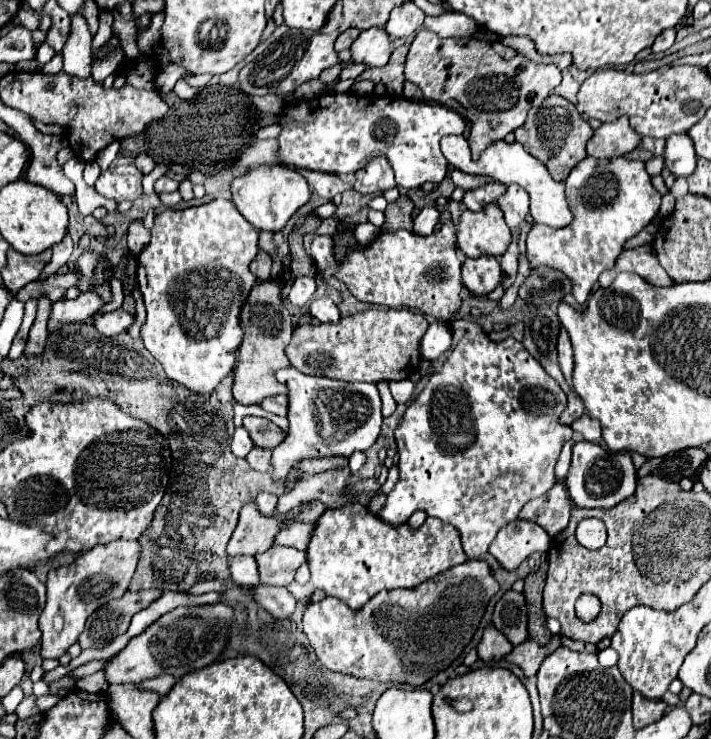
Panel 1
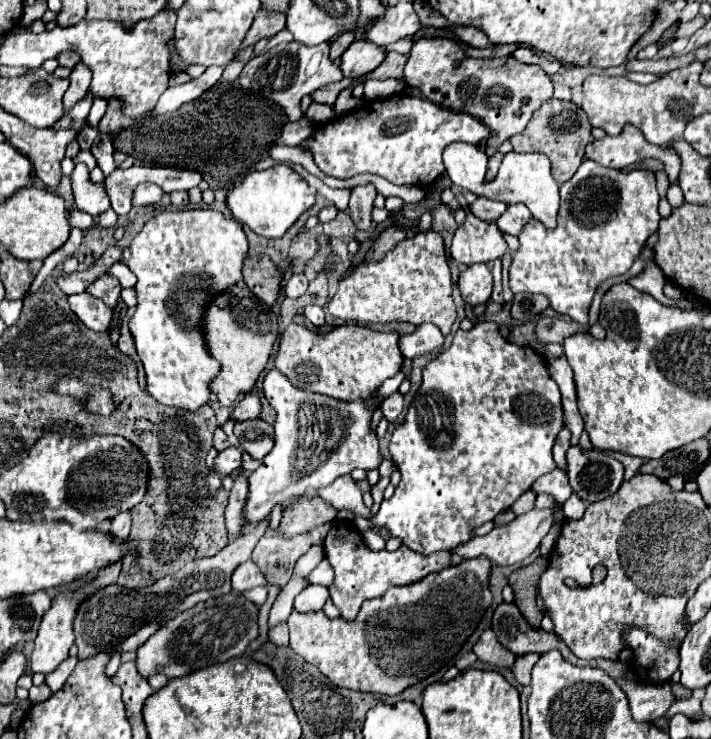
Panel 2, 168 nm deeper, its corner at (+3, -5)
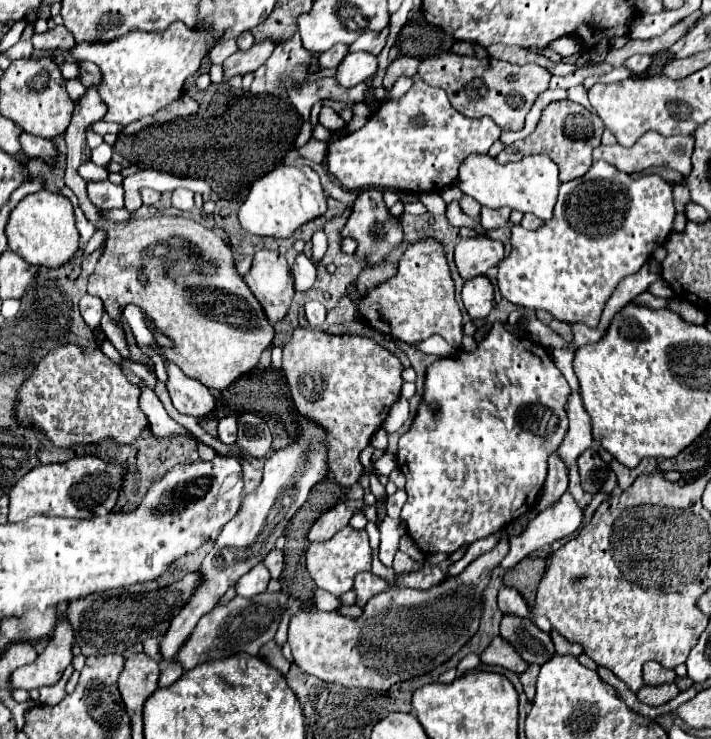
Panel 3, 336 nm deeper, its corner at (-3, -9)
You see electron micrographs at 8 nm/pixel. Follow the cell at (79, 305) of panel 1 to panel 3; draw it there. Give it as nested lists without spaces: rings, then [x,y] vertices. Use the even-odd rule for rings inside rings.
[[[108,314],[102,316],[102,324],[100,324],[100,326],[102,326],[104,334],[108,336],[108,340],[114,344],[114,348],[116,348],[124,358],[128,358],[128,356],[130,356],[130,350],[128,350],[128,346],[126,346],[126,338],[124,338],[120,326],[114,324],[114,320],[108,318]]]

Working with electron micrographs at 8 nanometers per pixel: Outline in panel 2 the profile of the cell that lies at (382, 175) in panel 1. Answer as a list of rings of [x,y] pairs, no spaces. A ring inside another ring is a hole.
[[[366,184],[366,186],[356,186],[352,190],[352,196],[350,196],[350,216],[354,220],[354,224],[360,228],[360,230],[368,230],[370,228],[370,212],[372,212],[372,204],[374,204],[374,198],[378,196],[374,184]]]

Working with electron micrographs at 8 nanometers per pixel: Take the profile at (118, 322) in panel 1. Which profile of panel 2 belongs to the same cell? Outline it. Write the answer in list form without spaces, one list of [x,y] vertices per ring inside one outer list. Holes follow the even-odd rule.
[[[74,294],[68,296],[68,304],[72,312],[80,318],[82,324],[86,324],[94,332],[108,332],[112,322],[112,308],[108,308],[104,302],[88,296],[88,294]]]

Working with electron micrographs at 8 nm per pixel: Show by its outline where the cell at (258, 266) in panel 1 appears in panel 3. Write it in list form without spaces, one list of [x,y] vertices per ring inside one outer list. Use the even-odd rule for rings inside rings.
[[[260,250],[254,254],[252,268],[244,282],[260,302],[270,324],[282,320],[294,296],[294,282],[286,258],[276,250]]]

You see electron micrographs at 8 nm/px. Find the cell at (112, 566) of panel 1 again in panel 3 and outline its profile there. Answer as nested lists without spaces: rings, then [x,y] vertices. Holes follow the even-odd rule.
[[[58,618],[54,636],[46,646],[46,650],[38,654],[38,658],[32,664],[26,664],[12,672],[10,688],[34,690],[56,684],[62,678],[66,666],[70,666],[72,662],[72,644],[74,644],[74,632],[70,622]]]

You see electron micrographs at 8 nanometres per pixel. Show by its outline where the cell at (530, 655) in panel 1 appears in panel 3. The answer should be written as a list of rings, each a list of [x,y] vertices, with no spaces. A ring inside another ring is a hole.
[[[530,664],[528,670],[520,678],[520,682],[524,686],[524,692],[526,692],[526,696],[528,696],[530,702],[534,700],[534,694],[536,694],[536,678],[538,678],[538,672],[540,672],[540,666],[538,664]]]

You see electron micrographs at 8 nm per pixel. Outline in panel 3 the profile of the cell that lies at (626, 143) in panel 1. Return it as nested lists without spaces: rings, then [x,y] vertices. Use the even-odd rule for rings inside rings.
[[[646,132],[632,148],[624,148],[620,144],[598,146],[594,150],[594,160],[606,160],[626,174],[636,174],[636,172],[642,172],[642,168],[650,168],[650,166],[668,166],[668,168],[678,170],[682,176],[688,176],[692,170],[690,166],[692,150],[694,150],[694,136],[668,136],[666,138],[658,132]]]

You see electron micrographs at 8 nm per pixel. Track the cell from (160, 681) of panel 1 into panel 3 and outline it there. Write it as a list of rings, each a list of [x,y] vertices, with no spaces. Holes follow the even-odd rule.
[[[170,662],[170,664],[166,664],[164,668],[162,668],[162,674],[160,674],[160,686],[170,686],[170,684],[174,684],[180,676],[182,676],[182,672],[184,672],[184,668],[178,664],[178,662]]]

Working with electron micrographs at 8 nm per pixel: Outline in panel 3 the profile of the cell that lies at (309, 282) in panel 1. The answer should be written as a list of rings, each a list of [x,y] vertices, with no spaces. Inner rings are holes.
[[[298,254],[296,262],[292,266],[292,278],[294,278],[294,288],[298,292],[306,292],[314,280],[316,280],[316,266],[310,262],[306,254]]]

